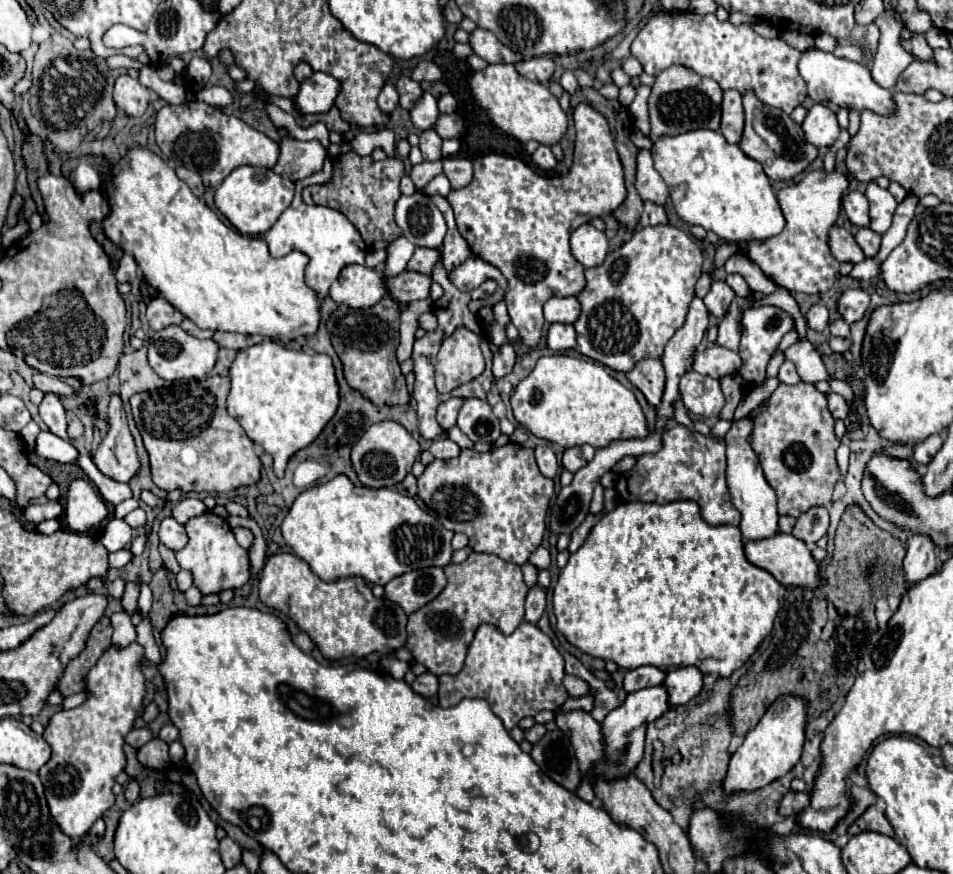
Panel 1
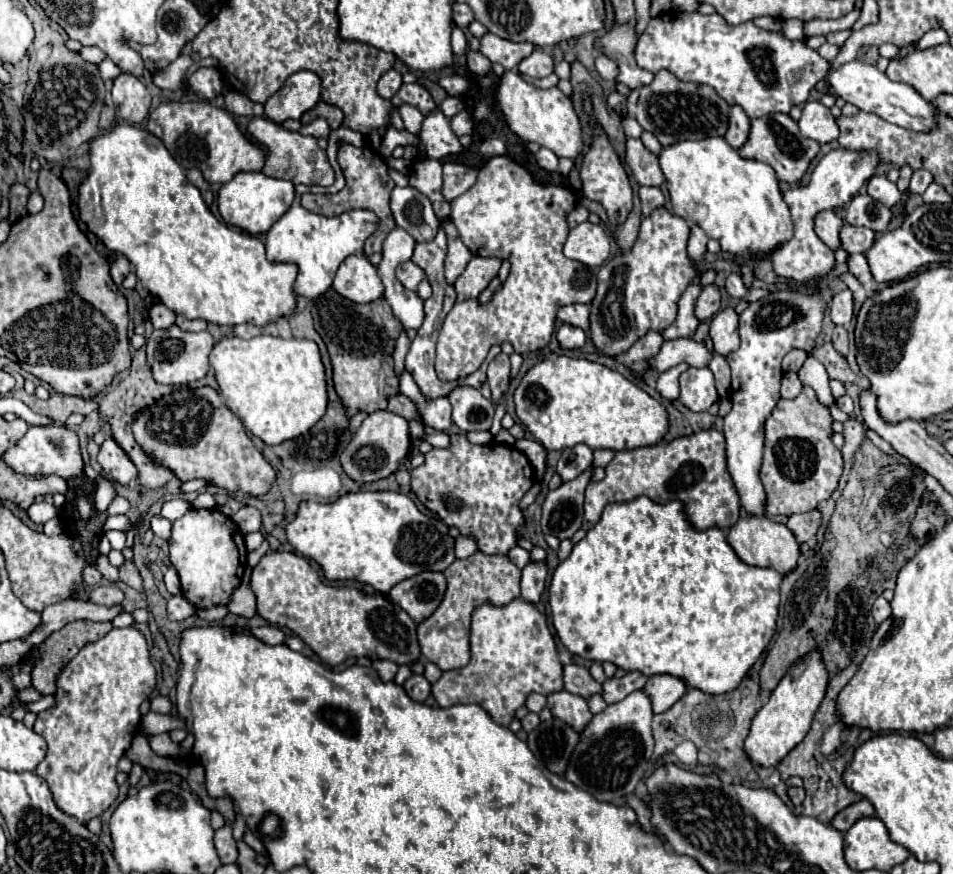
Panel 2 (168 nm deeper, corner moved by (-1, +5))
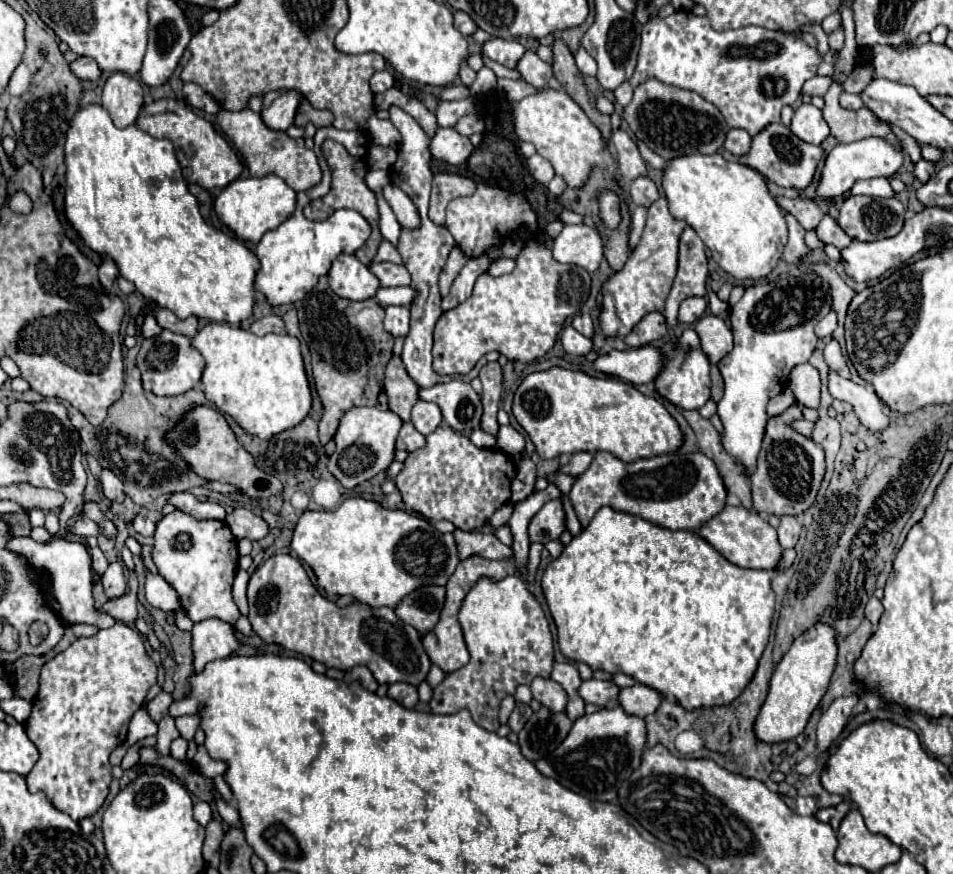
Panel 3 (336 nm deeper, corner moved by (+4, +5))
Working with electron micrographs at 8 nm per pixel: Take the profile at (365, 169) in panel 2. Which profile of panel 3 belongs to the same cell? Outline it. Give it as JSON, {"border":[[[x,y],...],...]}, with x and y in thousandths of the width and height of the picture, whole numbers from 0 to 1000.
{"border":[[[343,159],[343,161],[339,164],[337,170],[339,170],[339,177],[341,177],[345,191],[347,191],[349,209],[347,209],[347,219],[345,219],[341,225],[335,225],[335,228],[326,230],[326,232],[320,237],[320,248],[326,251],[326,253],[343,251],[349,241],[360,239],[360,237],[377,241],[377,244],[389,255],[391,267],[389,267],[389,271],[385,273],[385,278],[373,289],[373,294],[375,294],[381,303],[387,303],[387,301],[391,299],[393,289],[396,289],[398,278],[402,276],[402,271],[400,271],[400,267],[398,267],[398,239],[396,239],[396,225],[393,225],[393,221],[391,221],[391,219],[385,214],[385,209],[383,209],[383,200],[385,200],[385,196],[387,196],[387,189],[385,189],[385,184],[379,182],[379,180],[368,180],[368,177],[364,175],[364,170],[360,170],[360,166],[356,166],[354,161]]]}

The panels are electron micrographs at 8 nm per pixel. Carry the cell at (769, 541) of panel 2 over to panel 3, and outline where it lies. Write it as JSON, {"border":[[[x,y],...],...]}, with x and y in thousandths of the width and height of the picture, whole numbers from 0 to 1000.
{"border":[[[763,578],[754,589],[733,605],[733,612],[744,619],[761,640],[775,649],[815,651],[822,635],[822,626],[815,619],[815,608],[805,596],[801,596],[794,585],[786,585],[782,580]]]}

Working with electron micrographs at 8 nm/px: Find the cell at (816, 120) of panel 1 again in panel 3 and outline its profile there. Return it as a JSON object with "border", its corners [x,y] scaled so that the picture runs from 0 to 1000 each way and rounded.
{"border":[[[843,118],[830,138],[830,150],[847,164],[861,166],[864,159],[870,157],[870,143],[864,136],[861,125],[857,125],[853,118]]]}

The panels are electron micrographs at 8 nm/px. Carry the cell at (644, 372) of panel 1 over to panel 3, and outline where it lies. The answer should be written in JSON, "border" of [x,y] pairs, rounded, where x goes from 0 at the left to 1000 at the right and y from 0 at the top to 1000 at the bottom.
{"border":[[[681,358],[679,363],[675,363],[675,367],[671,367],[671,372],[666,372],[666,376],[656,386],[656,392],[660,397],[675,397],[683,390],[694,388],[700,381],[700,370],[698,363],[694,358]]]}

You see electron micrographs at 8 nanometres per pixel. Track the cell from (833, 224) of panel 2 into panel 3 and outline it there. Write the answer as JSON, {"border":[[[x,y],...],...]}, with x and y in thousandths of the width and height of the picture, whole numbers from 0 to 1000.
{"border":[[[817,225],[815,232],[820,235],[820,239],[828,241],[830,246],[834,246],[836,253],[843,257],[843,262],[847,262],[847,264],[855,264],[859,253],[866,246],[861,241],[861,237],[853,228],[826,228],[826,225]]]}

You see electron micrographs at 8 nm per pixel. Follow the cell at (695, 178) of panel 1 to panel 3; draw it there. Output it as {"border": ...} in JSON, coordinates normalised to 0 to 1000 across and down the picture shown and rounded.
{"border":[[[757,175],[717,177],[696,193],[696,219],[706,248],[731,264],[759,310],[773,319],[805,317],[820,296],[826,257],[801,200],[786,189],[767,186]]]}

